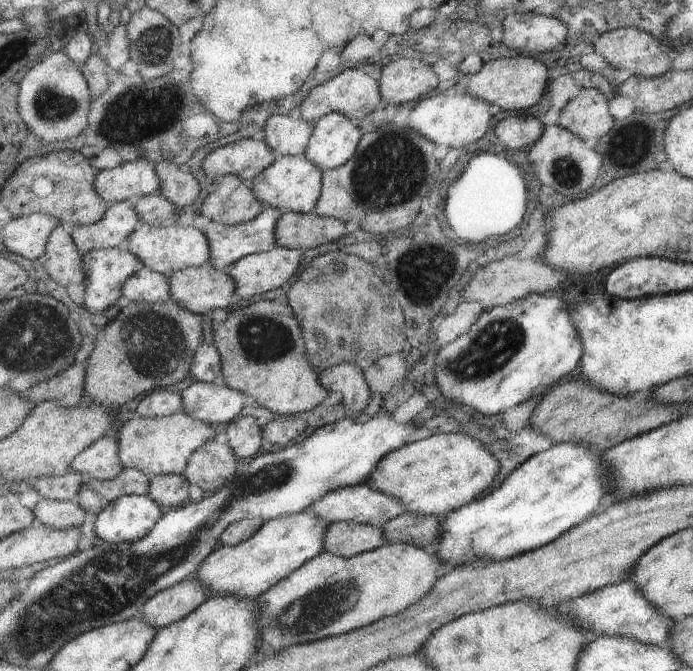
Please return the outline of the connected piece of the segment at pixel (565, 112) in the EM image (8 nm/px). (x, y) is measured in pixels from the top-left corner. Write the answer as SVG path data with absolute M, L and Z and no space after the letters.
M581 89L560 111L558 125L577 138L599 138L610 132L614 120L607 112L606 98L597 89Z

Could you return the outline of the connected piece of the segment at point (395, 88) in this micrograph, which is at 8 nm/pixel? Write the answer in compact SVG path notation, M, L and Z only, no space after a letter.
M403 57L385 65L378 81L384 106L415 104L423 94L433 92L438 82L431 65Z

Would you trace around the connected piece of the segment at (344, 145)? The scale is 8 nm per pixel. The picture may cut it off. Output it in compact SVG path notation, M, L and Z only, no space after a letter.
M333 112L315 123L305 156L322 171L339 168L355 156L363 134L357 122Z

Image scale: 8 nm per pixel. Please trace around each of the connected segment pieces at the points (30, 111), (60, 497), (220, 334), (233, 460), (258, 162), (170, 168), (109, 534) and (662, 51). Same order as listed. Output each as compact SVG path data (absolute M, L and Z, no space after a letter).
M56 47L41 62L20 78L18 112L28 129L43 142L68 141L77 138L88 125L92 90L81 65L64 50Z
M70 471L52 477L44 476L35 480L33 487L45 499L54 501L75 501L86 476Z
M262 300L238 310L228 312L224 322L214 328L216 343L213 345L222 358L221 383L249 394L256 402L277 415L297 414L319 406L329 391L319 380L320 372L310 365L306 357L306 344L301 325L294 310L287 303Z
M213 439L195 450L182 474L205 492L216 492L237 474L237 459L229 443Z
M241 139L207 155L201 168L215 183L217 176L235 175L252 183L279 158L265 141Z
M167 161L155 164L154 167L161 181L159 193L170 203L178 207L191 206L199 198L201 186L187 168Z
M125 495L93 515L94 532L105 542L117 544L137 542L145 538L157 526L163 516L161 505L150 495Z
M620 27L612 31L607 31L605 34L600 34L591 37L592 50L602 56L608 66L617 68L617 70L627 70L630 76L637 75L638 77L651 78L662 75L665 71L669 71L671 58L674 56L674 51L668 49L664 42L655 40L644 31L637 30L632 27Z

